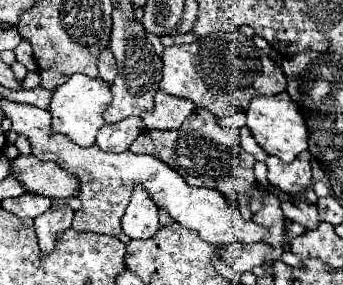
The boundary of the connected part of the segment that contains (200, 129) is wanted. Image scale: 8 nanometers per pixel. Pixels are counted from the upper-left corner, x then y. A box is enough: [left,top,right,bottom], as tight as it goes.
[129,109,257,219]

